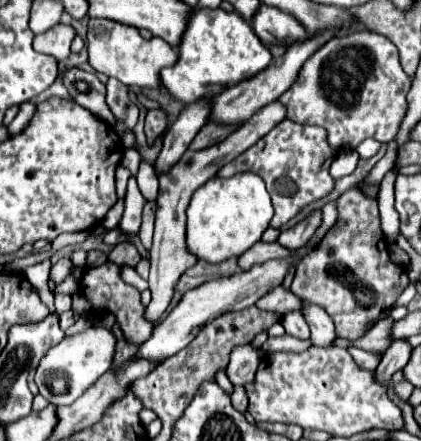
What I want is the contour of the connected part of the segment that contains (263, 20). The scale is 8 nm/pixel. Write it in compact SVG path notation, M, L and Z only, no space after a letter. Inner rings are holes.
M262 5L252 17L252 29L266 45L290 45L294 41L302 41L308 37L306 29L288 13L280 9L272 9L270 5Z

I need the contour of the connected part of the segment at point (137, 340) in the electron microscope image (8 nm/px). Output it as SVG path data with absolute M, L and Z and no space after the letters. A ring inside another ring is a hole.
M106 261L100 267L86 269L82 279L80 279L80 287L82 287L82 295L88 299L92 309L106 309L106 311L114 313L116 323L120 325L122 335L124 335L124 339L128 343L140 345L140 343L144 343L150 337L152 323L144 321L144 305L140 303L140 291L136 291L136 287L132 287L132 285L122 281L120 267L116 263Z

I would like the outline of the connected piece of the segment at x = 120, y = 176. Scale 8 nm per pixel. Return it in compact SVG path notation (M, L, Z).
M118 167L116 169L116 187L118 187L118 197L124 199L126 195L126 183L130 179L130 171L126 167Z

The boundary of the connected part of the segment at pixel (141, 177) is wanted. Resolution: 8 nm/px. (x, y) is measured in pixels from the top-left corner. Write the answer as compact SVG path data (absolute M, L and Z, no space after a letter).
M140 161L140 171L136 175L138 179L138 187L142 191L142 195L148 199L148 201L154 201L158 197L158 177L154 173L154 167L148 163L148 161Z

